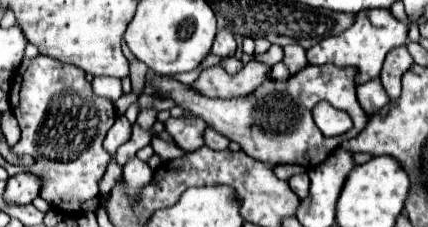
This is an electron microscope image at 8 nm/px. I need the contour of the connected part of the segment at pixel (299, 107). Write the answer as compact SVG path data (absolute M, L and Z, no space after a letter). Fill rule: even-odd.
M310 65L298 75L292 75L286 83L274 83L272 79L266 79L262 87L258 87L248 97L236 97L236 99L210 99L204 95L198 95L188 85L168 79L168 77L152 77L148 81L150 85L158 87L158 93L168 95L184 111L190 111L198 117L202 117L210 127L214 127L218 133L228 137L230 141L236 141L244 153L250 157L270 163L270 165L282 165L282 163L294 163L302 165L306 169L316 167L322 163L338 145L350 137L356 137L362 127L368 123L368 115L360 107L356 99L356 69L354 67L334 67L334 65ZM318 101L328 101L332 107L346 111L352 117L352 129L336 135L326 137L316 127L312 119L312 107Z

